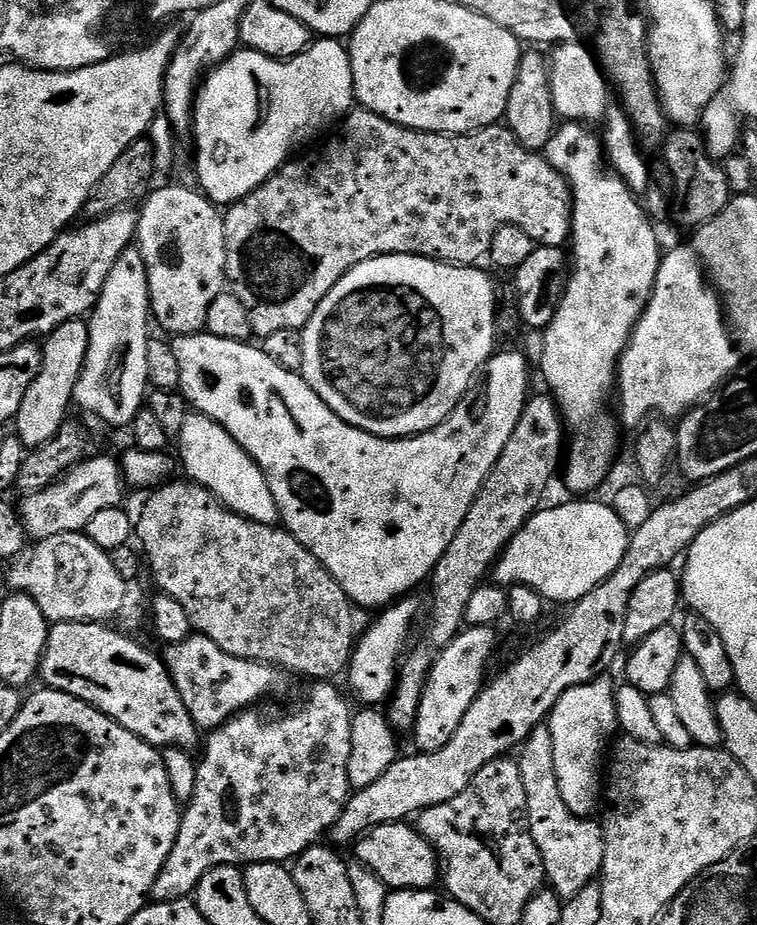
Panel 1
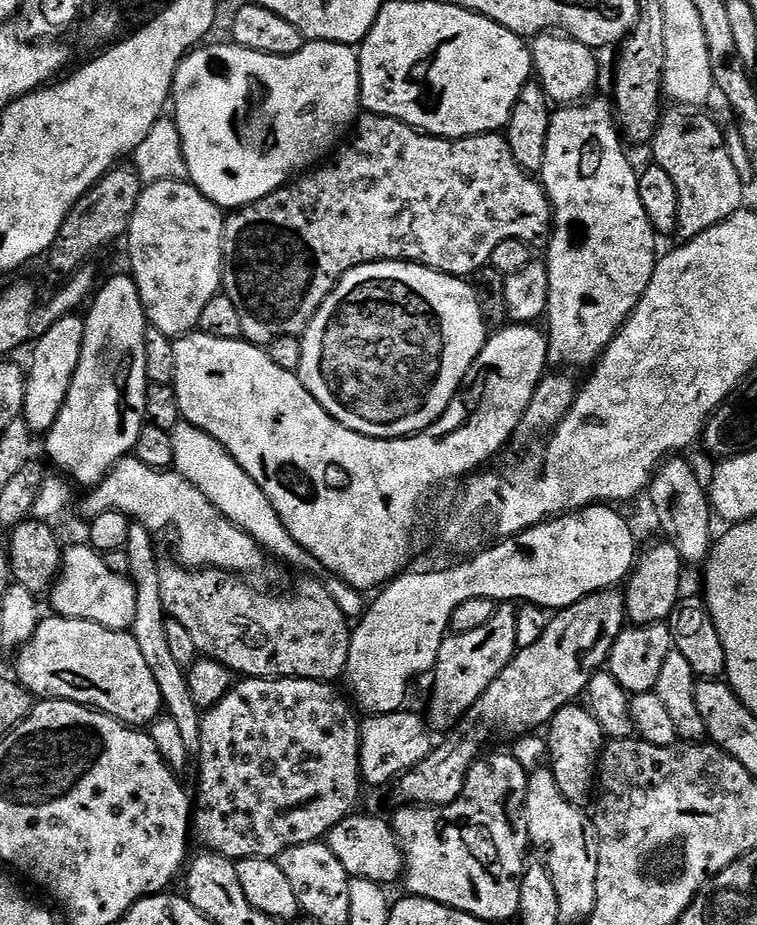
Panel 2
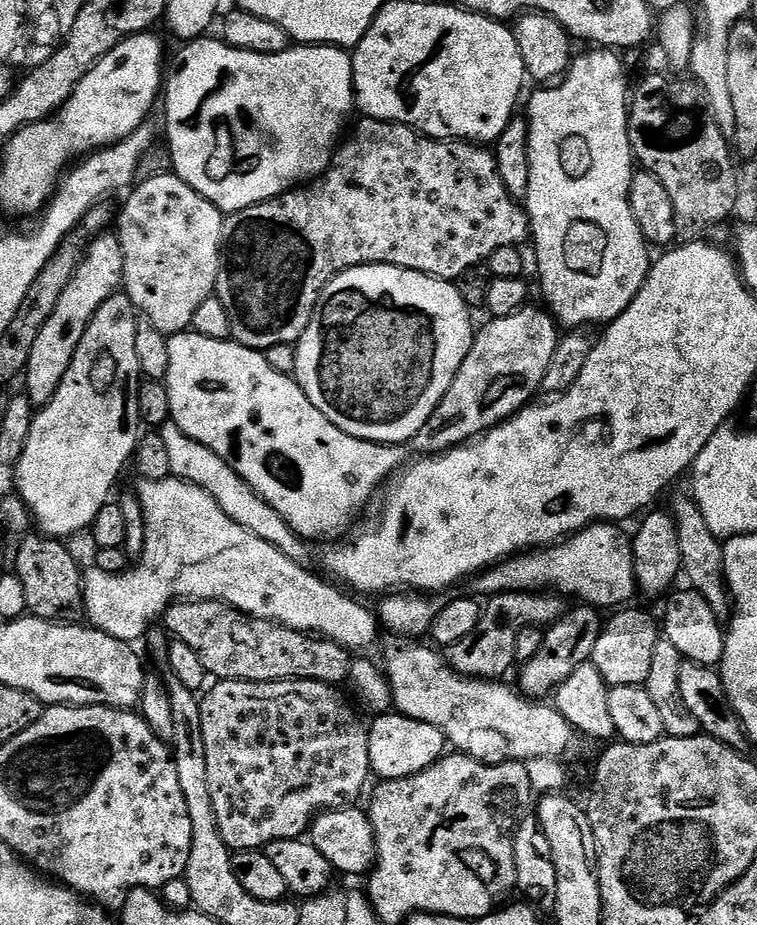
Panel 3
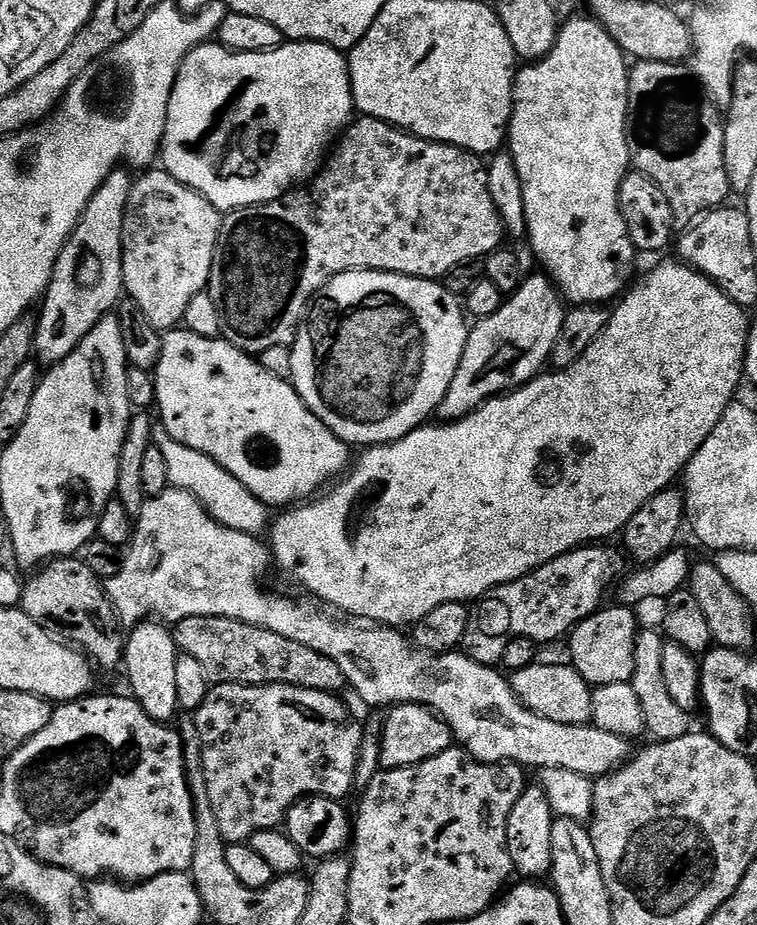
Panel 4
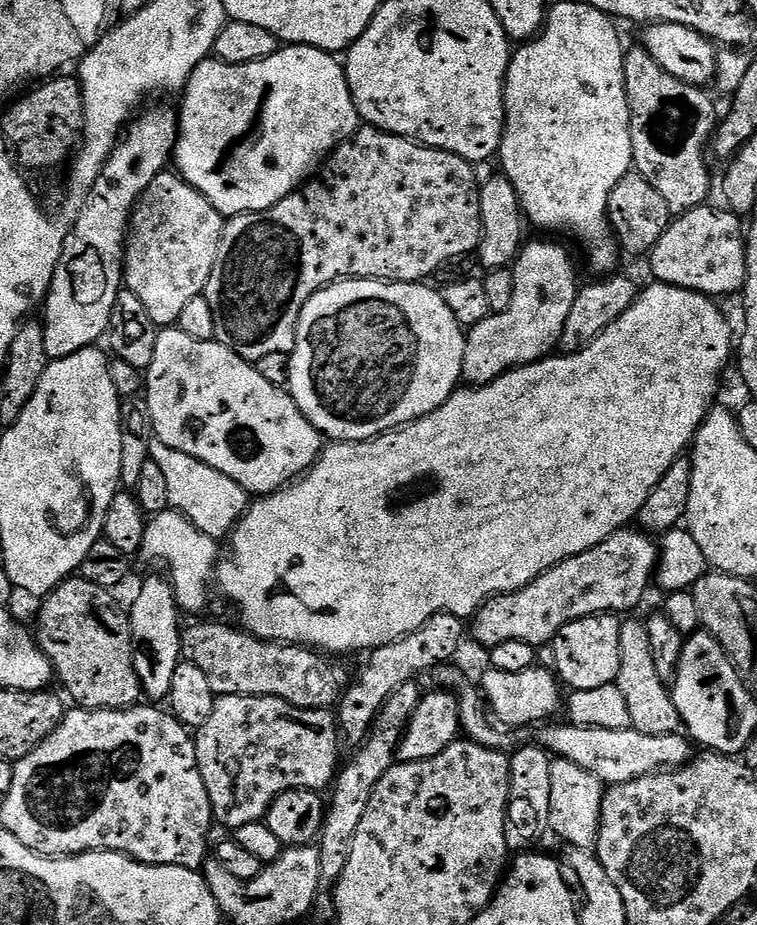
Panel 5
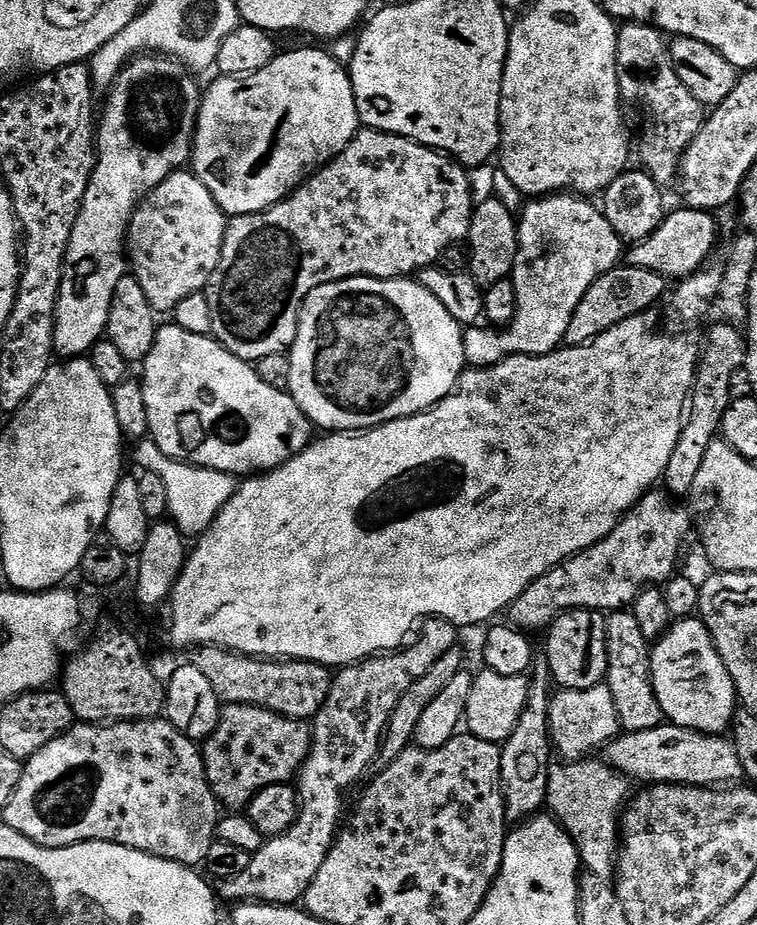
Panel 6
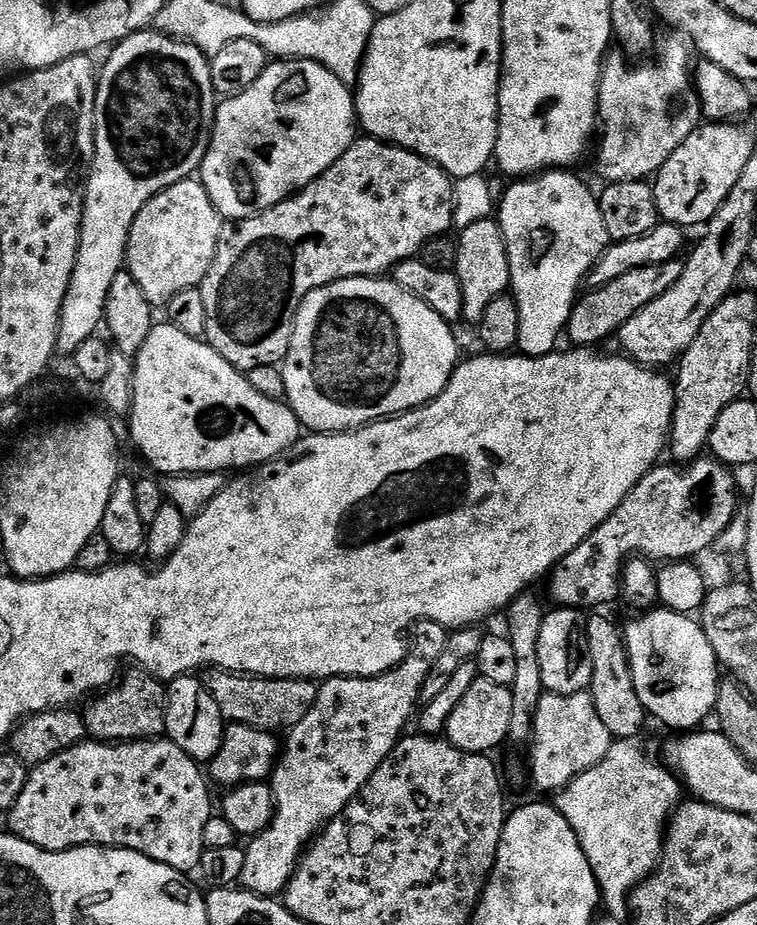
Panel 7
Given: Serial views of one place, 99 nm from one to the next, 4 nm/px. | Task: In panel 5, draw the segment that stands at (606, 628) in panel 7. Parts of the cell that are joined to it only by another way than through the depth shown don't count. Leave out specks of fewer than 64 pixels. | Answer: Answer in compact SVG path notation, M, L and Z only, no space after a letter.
M625 619L622 630L622 666L618 670L616 685L626 697L630 709L632 727L642 734L677 734L682 725L678 706L674 706L669 685L658 678L658 666L654 666L654 646L650 642L650 630L641 620Z

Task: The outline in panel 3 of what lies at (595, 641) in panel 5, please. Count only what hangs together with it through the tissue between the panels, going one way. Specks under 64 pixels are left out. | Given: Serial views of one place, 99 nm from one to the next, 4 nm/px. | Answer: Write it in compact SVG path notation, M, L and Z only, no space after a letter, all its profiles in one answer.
M635 606L616 610L607 617L606 623L600 629L598 642L594 642L591 663L602 674L602 678L609 686L644 685L646 678L650 678L650 658L656 643L662 638L662 628L648 612L643 612Z

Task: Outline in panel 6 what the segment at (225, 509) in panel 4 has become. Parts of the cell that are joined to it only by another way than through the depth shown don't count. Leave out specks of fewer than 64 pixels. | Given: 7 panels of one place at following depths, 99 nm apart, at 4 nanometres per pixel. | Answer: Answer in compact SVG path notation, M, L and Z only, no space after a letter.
M145 438L135 445L137 469L153 472L162 478L163 485L166 486L166 502L168 503L168 516L172 523L178 526L178 530L188 538L199 538L204 535L214 522L214 518L230 502L230 498L238 487L237 477L231 476L229 472L219 472L213 468L200 468L196 464L190 464L182 460L171 460L169 456L162 454L158 446L150 438Z

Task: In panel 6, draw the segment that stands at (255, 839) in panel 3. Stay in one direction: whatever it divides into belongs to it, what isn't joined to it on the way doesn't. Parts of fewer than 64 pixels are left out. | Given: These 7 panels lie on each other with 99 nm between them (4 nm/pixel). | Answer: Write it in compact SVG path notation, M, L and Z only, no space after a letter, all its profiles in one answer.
M229 704L221 707L220 721L214 734L210 734L202 744L208 785L217 801L228 810L247 809L249 802L255 798L260 790L266 790L266 786L295 781L300 768L311 753L312 729L305 721L291 720L265 708L249 704Z

